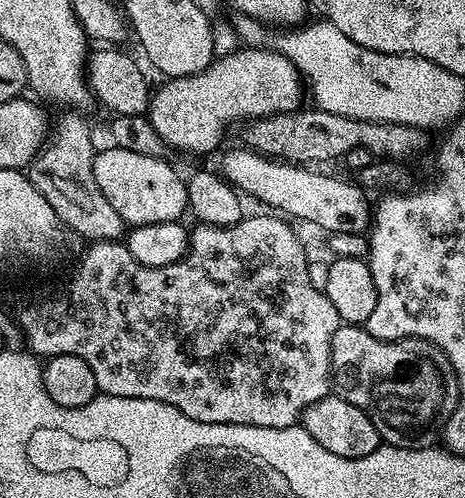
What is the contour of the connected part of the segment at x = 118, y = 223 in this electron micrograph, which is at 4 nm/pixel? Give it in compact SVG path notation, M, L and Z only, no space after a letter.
M64 111L61 113L64 114L54 121L54 128L51 130L44 148L37 153L32 164L27 166L26 175L34 183L34 187L38 187L42 199L46 199L46 203L50 203L50 207L54 207L61 222L67 228L69 225L78 236L85 237L85 242L120 241L125 236L126 226L122 215L118 215L118 211L114 211L114 207L110 207L110 199L106 199L106 195L102 195L102 191L98 187L98 179L94 179L94 167L92 166L94 148L92 149L92 137L88 134L88 125L80 118L83 116L79 112Z

